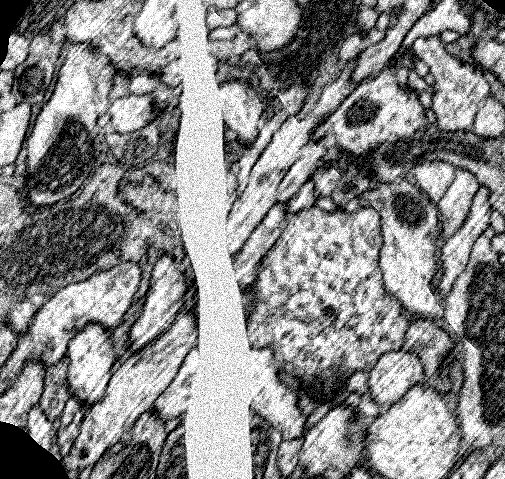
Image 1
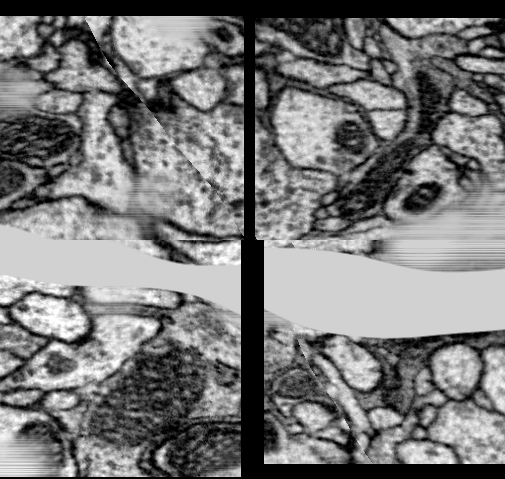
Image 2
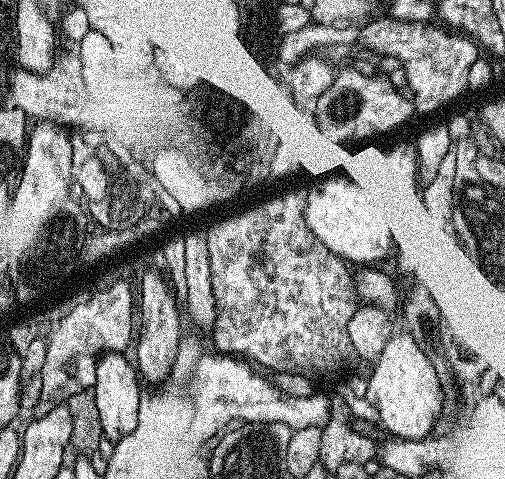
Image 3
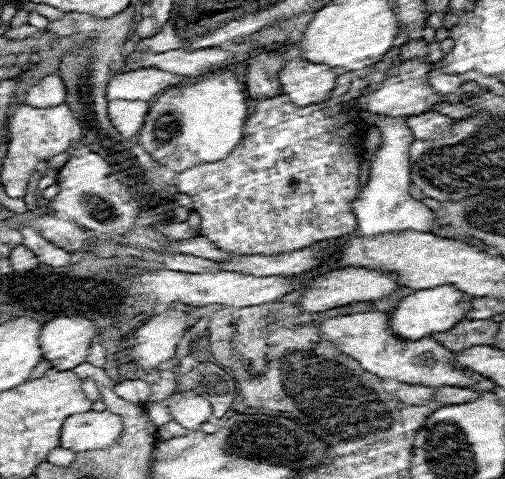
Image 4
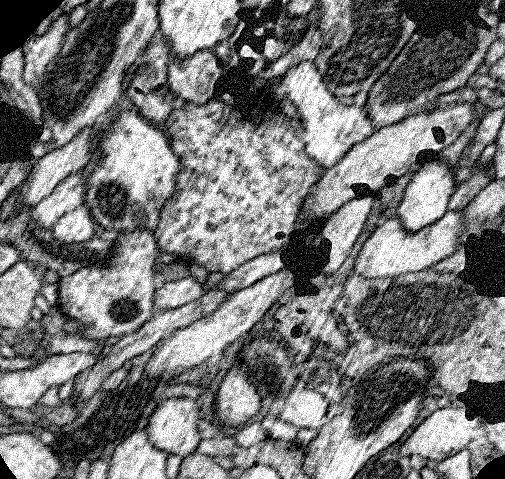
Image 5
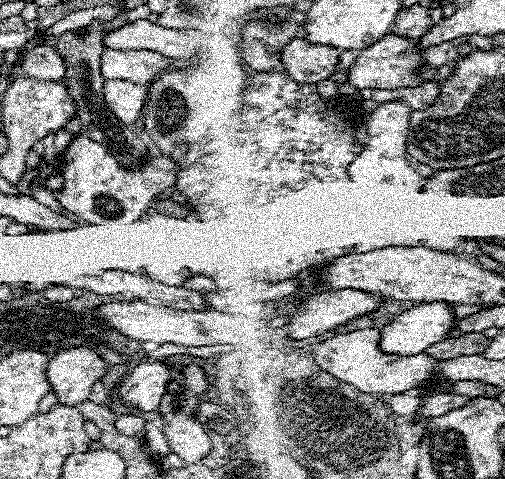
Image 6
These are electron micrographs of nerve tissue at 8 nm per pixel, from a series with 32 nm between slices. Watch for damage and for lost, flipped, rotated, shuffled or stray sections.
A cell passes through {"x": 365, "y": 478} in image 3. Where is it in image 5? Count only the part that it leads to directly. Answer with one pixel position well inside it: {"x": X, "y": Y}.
{"x": 305, "y": 0}

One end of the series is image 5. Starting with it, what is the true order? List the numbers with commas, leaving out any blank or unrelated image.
5, 6, 1, 4, 2, 3

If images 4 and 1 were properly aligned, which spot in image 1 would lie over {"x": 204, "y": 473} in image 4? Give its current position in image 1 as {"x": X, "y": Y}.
{"x": 62, "y": 95}

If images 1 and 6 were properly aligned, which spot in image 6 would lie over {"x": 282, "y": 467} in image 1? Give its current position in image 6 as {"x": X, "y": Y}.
{"x": 437, "y": 95}

